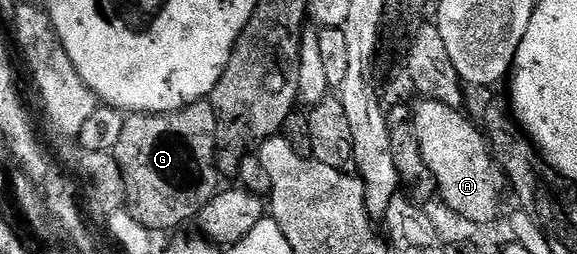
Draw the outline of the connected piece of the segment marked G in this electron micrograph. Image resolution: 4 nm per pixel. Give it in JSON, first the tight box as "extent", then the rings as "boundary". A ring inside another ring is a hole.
{"extent":[114,100,220,229],"boundary":[[[209,100],[198,101],[171,113],[129,114],[114,148],[114,158],[124,177],[126,188],[125,208],[145,229],[174,229],[185,221],[193,222],[203,207],[219,192],[220,174],[216,154],[218,152],[218,124]]]}

